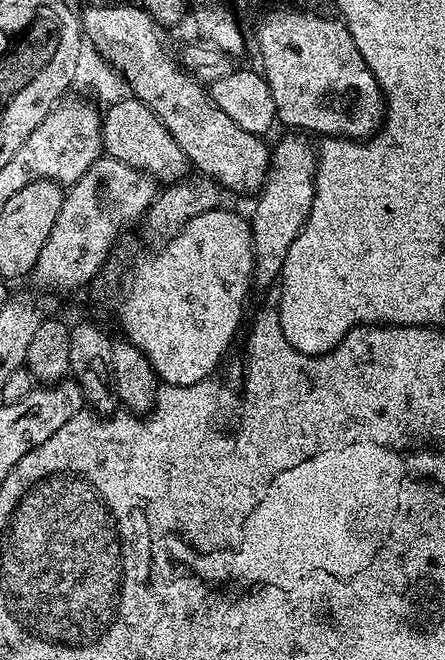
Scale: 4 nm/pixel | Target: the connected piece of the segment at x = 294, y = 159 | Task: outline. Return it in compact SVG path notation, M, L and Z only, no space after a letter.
M284 134L270 152L264 186L255 197L256 209L250 215L252 225L252 282L258 289L268 288L280 279L290 242L298 238L308 221L316 193L316 158L314 144L304 134Z

